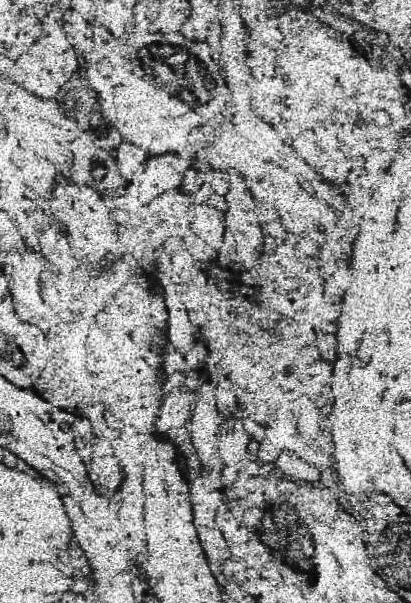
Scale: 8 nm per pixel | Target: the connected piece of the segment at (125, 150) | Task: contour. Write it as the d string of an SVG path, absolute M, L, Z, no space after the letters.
M125 142L125 144L117 150L119 170L121 170L121 174L123 174L125 178L133 176L133 174L135 174L147 160L149 160L149 154L147 154L143 148L135 146L135 144Z

